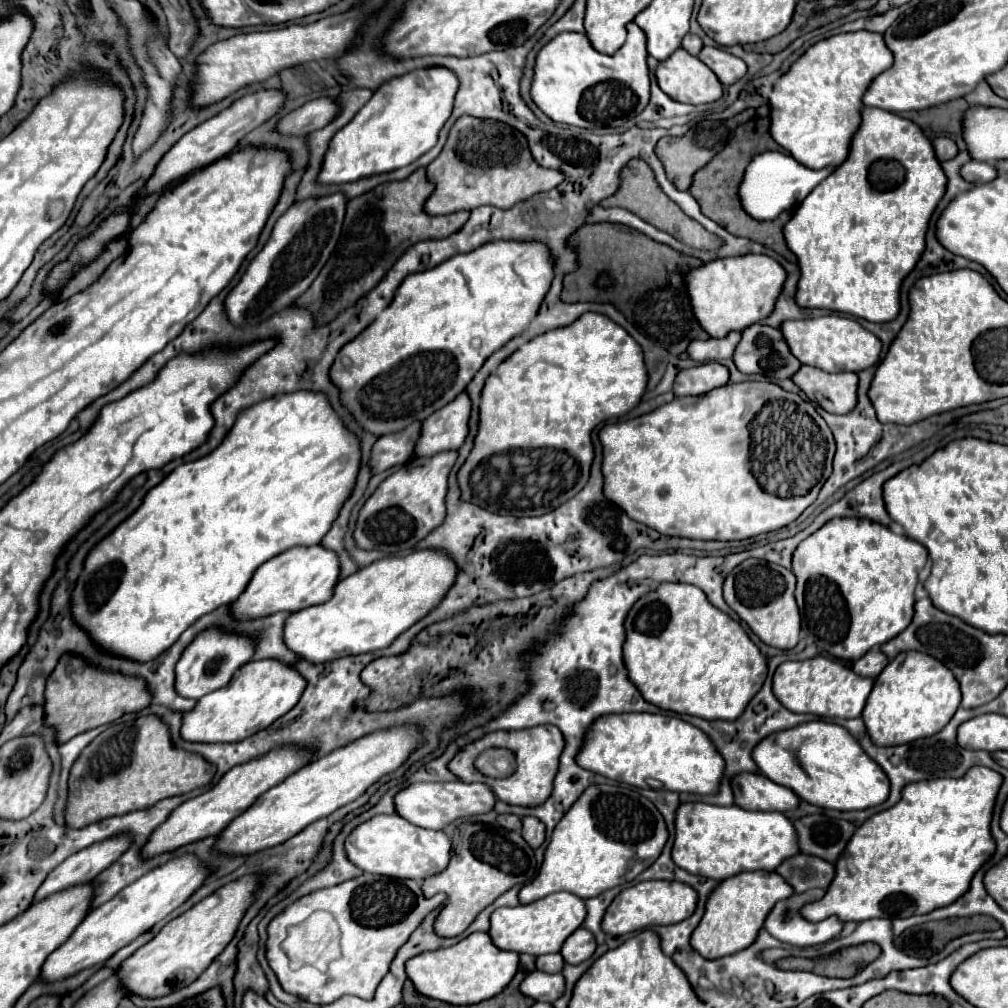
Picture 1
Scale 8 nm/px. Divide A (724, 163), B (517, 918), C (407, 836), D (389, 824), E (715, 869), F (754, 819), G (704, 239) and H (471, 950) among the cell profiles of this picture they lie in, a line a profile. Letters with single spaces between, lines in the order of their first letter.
A
B
C D
E F
G
H

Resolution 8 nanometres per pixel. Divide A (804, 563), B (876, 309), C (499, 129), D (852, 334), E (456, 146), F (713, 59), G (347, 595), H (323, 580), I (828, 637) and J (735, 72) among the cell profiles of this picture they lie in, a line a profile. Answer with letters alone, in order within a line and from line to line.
A I
B
C E
D
F J
G
H

